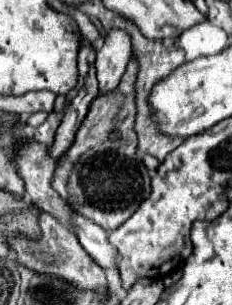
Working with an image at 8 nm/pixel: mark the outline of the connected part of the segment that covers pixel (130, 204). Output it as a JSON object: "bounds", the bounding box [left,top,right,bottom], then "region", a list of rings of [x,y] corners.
{"bounds":[53,60,151,230],"region":[[[131,60],[113,94],[109,92],[105,96],[97,96],[91,102],[89,114],[77,130],[75,144],[57,164],[53,178],[53,188],[59,196],[73,210],[91,218],[105,230],[115,230],[133,216],[151,190],[151,176],[137,156],[137,136],[133,130],[135,76],[137,62]]]}

